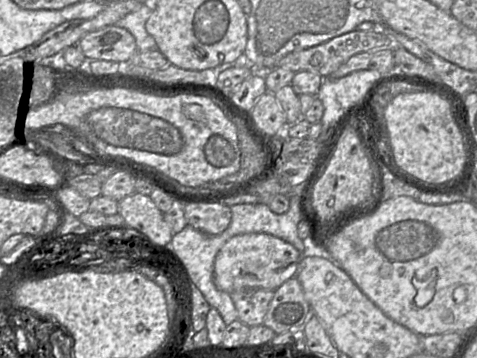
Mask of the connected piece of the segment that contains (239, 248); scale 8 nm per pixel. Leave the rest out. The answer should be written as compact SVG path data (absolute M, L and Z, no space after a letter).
M267 233L239 234L229 239L214 261L214 284L228 294L241 290L275 290L298 271L301 253L290 243Z

